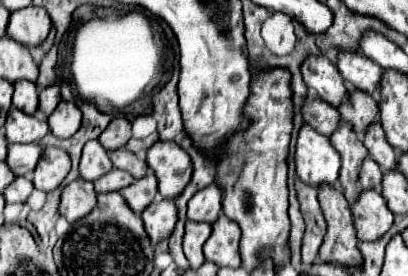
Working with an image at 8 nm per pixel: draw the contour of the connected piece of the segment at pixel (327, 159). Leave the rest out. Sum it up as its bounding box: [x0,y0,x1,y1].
[294,124,340,188]

